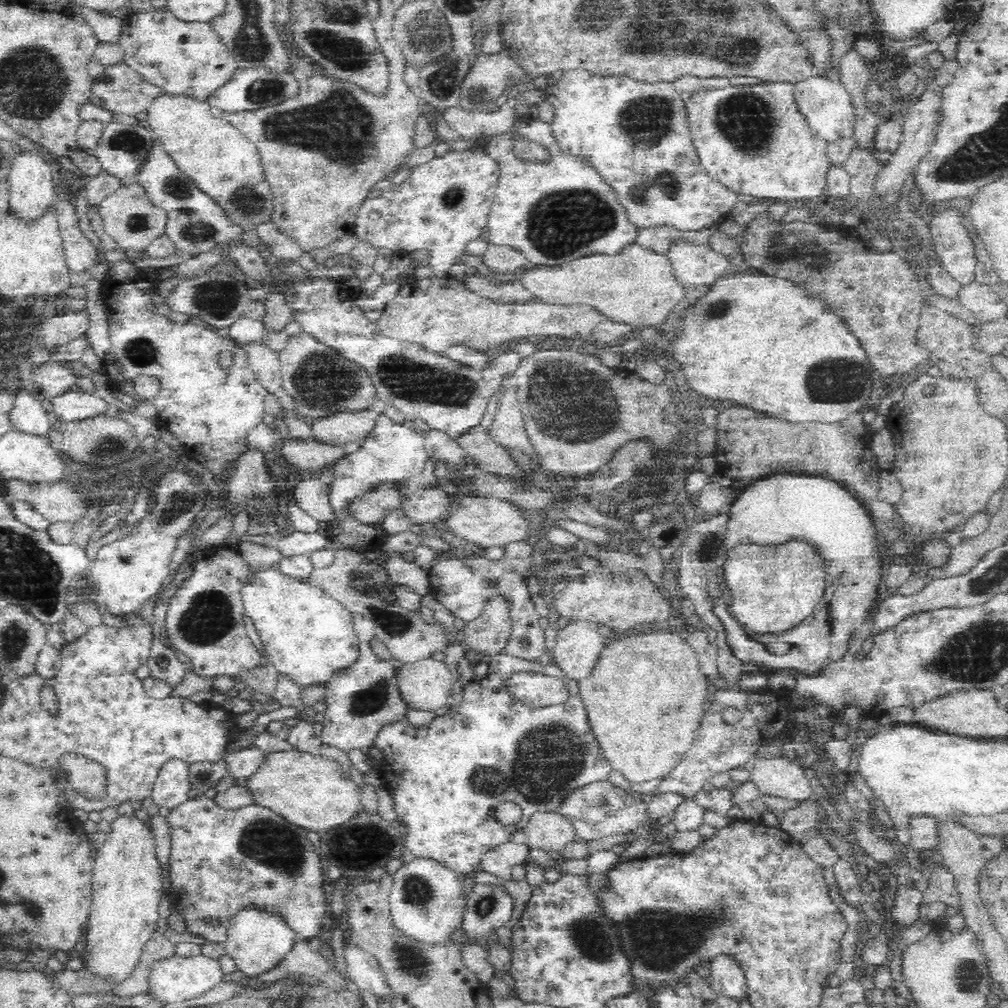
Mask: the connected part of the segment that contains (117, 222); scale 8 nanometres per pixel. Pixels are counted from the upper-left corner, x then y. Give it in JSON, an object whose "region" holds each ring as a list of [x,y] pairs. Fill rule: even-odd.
{"region":[[[136,182],[117,188],[112,194],[106,195],[104,200],[100,201],[99,212],[106,234],[115,240],[117,247],[130,254],[144,253],[153,240],[165,233],[167,216],[161,208],[156,208],[146,198],[144,191]]]}

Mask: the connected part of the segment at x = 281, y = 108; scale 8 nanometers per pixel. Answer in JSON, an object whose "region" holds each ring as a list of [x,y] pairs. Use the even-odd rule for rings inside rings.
{"region":[[[397,11],[382,12],[380,18],[373,21],[377,41],[382,54],[387,58],[390,71],[388,90],[384,96],[360,90],[361,87],[352,82],[332,80],[316,74],[306,82],[300,82],[300,93],[296,97],[284,100],[281,104],[257,110],[222,112],[218,116],[230,122],[230,125],[242,132],[252,144],[258,146],[266,170],[266,180],[274,191],[275,212],[271,217],[272,225],[278,227],[280,234],[293,240],[303,251],[324,248],[346,234],[354,234],[356,216],[367,199],[369,190],[375,188],[379,180],[384,180],[388,176],[393,177],[405,166],[407,159],[415,150],[416,123],[422,116],[425,106],[416,90],[408,88],[404,82],[408,64],[398,39],[392,36],[396,14]],[[324,164],[328,164],[326,174],[316,172],[316,166],[324,168]]]}

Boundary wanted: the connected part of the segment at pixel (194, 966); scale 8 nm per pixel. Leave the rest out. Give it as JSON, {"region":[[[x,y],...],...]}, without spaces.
{"region":[[[178,954],[160,960],[152,974],[150,974],[150,994],[166,1003],[180,1002],[190,1000],[197,996],[202,996],[217,984],[220,984],[224,978],[224,973],[220,968],[218,960],[208,958],[202,954],[198,956],[184,957]]]}

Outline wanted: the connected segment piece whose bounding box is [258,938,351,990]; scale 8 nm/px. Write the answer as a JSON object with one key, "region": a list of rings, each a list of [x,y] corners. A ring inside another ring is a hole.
{"region":[[[298,939],[292,943],[292,948],[288,954],[279,962],[276,968],[259,975],[260,980],[280,980],[288,976],[306,974],[314,976],[330,990],[348,989],[350,978],[334,971],[334,963],[320,954],[321,951],[314,951],[310,947],[307,939]]]}

